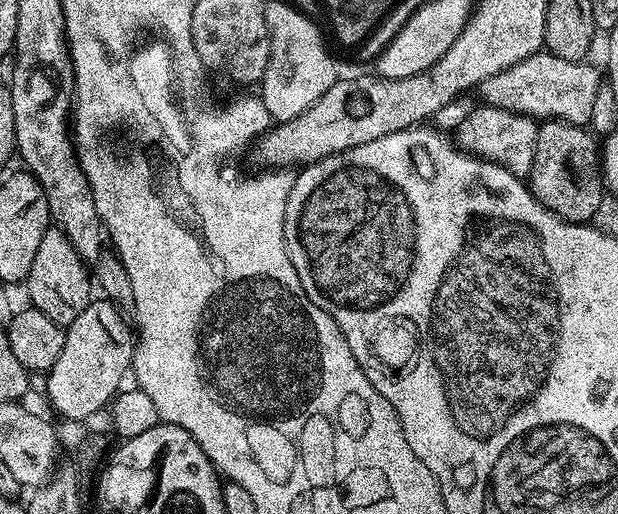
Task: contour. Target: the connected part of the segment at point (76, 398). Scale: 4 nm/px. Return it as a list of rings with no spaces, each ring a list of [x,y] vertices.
[[[89,300],[78,319],[67,326],[62,355],[52,365],[48,377],[48,397],[64,417],[84,421],[107,406],[121,388],[120,380],[130,365],[134,337],[128,334],[125,314],[118,312],[111,300]]]

